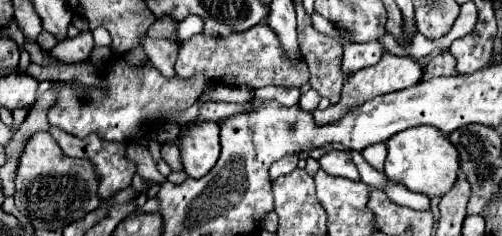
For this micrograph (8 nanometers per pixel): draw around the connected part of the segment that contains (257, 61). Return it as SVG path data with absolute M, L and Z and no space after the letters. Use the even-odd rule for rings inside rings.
M161 16L155 20L155 24L149 28L147 36L149 38L167 38L175 40L179 44L179 56L177 56L177 66L175 72L181 78L195 76L197 72L205 72L211 76L217 84L227 84L227 86L243 86L249 84L253 88L263 88L269 84L275 86L291 86L291 88L301 88L309 80L309 70L305 64L301 68L293 68L289 60L285 60L285 54L281 52L281 46L277 44L277 36L269 32L267 24L261 22L255 28L249 28L245 32L235 32L225 38L221 36L205 36L197 34L187 40L177 40L177 20L173 16Z

